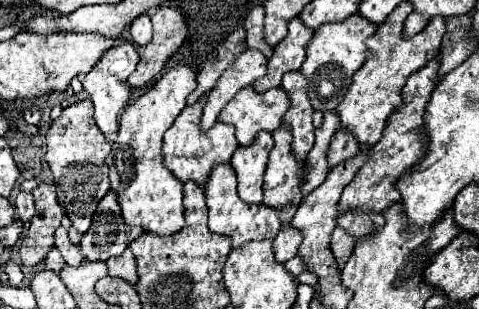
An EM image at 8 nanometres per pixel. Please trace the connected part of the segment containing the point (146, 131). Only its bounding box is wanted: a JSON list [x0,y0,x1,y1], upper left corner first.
[107,63,197,235]

